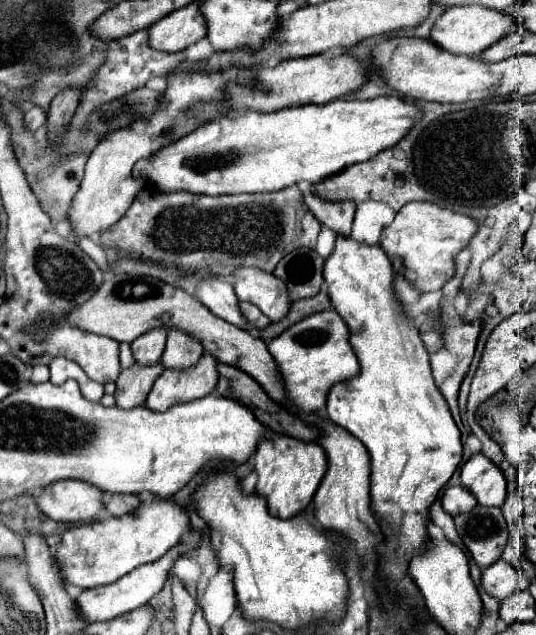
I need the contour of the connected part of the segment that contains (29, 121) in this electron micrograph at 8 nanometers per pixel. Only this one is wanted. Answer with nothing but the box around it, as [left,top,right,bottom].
[25,106,47,132]

